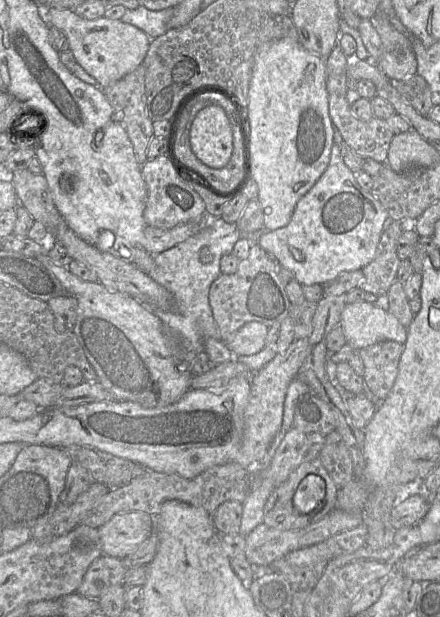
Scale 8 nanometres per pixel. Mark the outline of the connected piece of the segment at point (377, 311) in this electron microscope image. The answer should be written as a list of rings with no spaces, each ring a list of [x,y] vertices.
[[[365,301],[347,304],[339,326],[356,351],[385,340],[404,344],[407,339],[407,328],[393,314]]]

